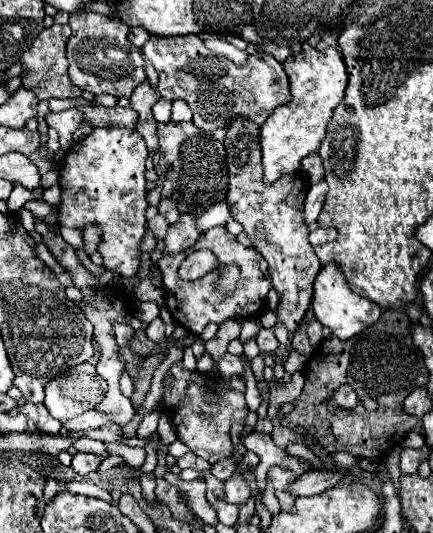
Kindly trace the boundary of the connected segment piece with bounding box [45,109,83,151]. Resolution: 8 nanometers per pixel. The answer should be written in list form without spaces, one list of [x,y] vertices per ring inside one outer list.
[[[67,109],[67,111],[59,111],[59,113],[49,113],[45,117],[45,121],[47,121],[49,127],[57,129],[59,141],[61,141],[61,149],[67,151],[73,145],[73,133],[81,125],[83,115],[77,109]]]

